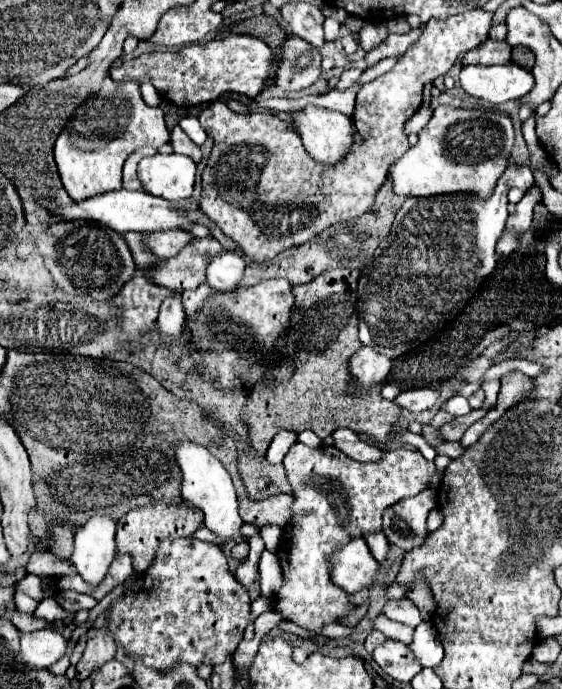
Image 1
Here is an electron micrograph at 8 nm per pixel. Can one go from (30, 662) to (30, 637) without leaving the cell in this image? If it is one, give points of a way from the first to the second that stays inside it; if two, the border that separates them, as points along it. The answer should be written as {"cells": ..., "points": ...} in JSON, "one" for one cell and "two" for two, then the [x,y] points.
{"cells":"one","points":[[28,650]]}

